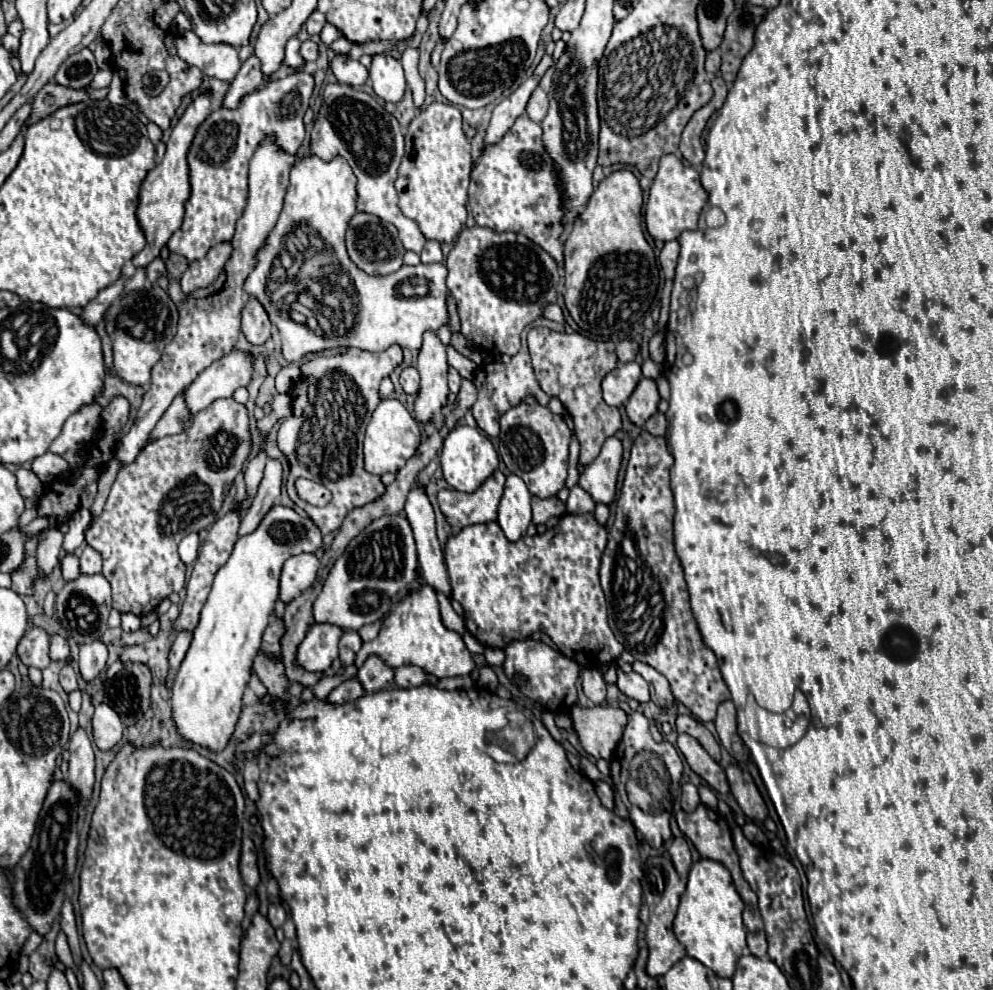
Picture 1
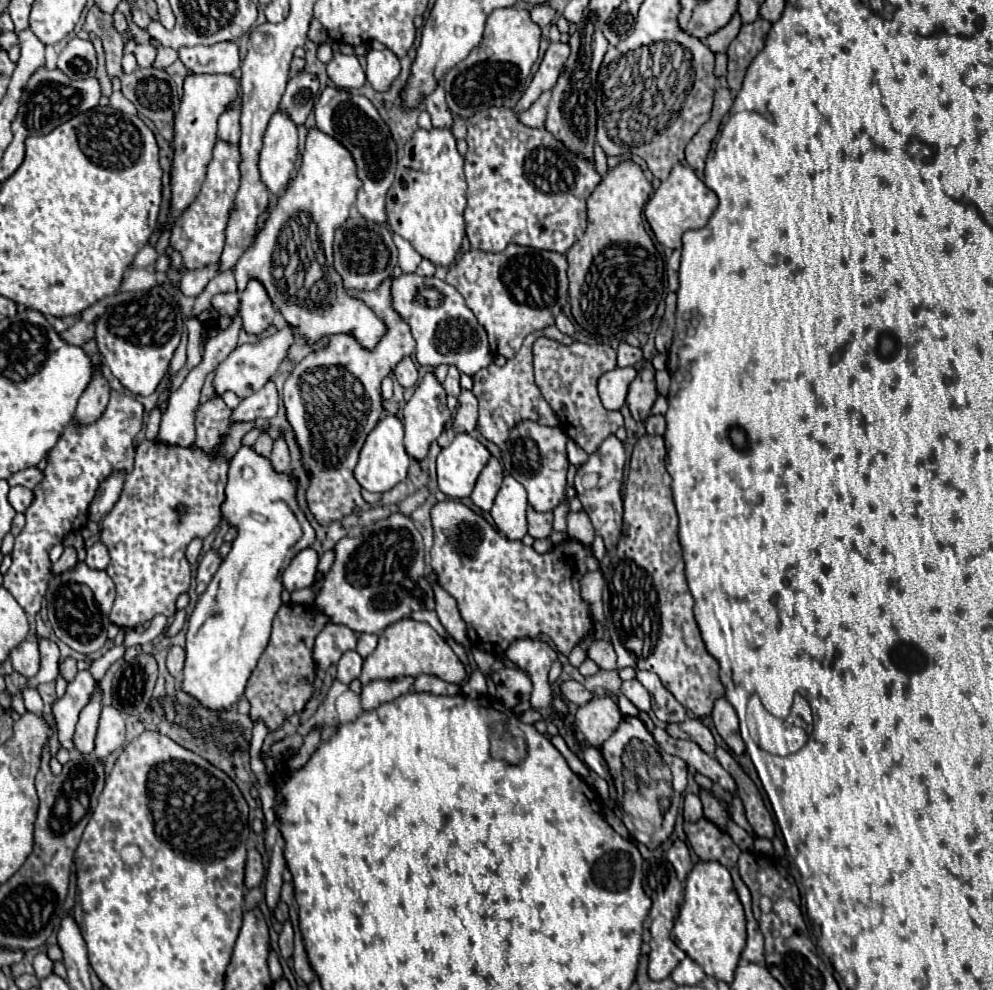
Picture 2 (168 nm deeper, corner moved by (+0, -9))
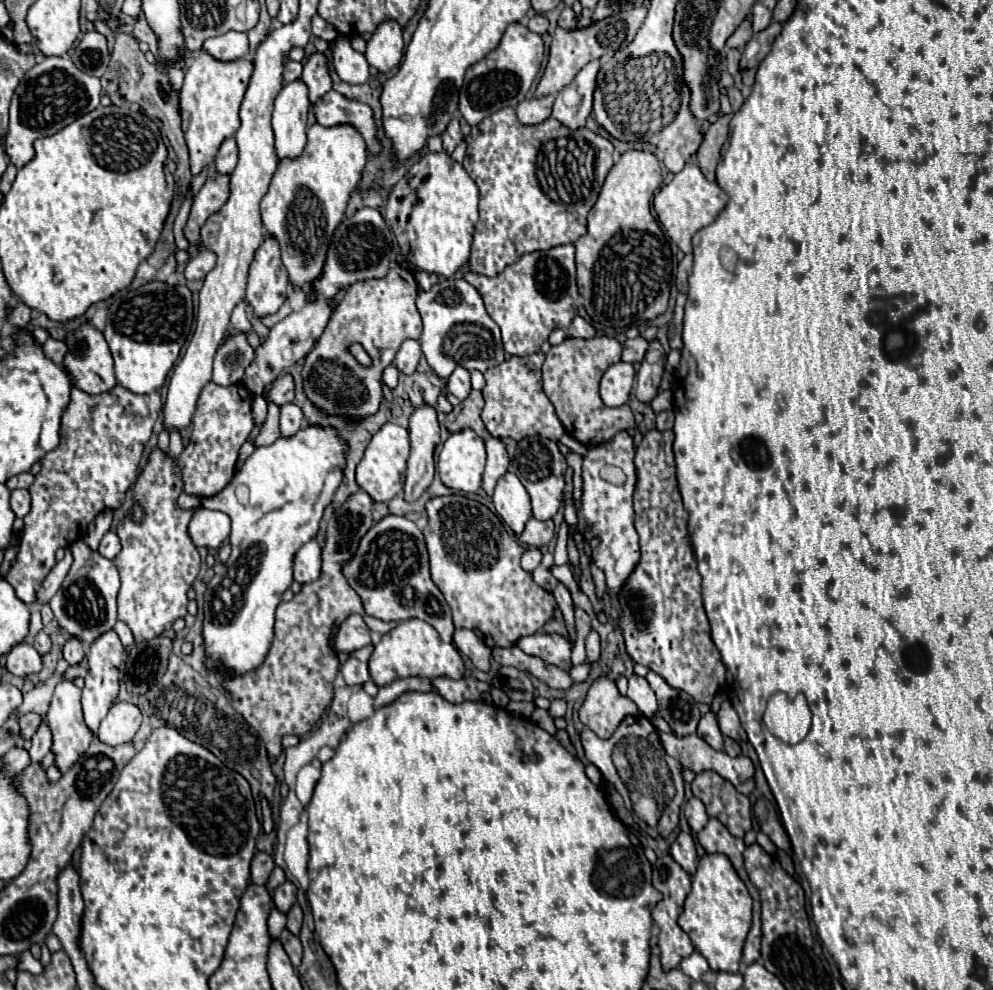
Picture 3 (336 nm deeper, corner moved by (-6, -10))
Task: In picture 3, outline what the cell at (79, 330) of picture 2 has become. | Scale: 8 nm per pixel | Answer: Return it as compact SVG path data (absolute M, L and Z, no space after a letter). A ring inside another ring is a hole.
M47 339L47 341L43 343L43 351L45 351L45 355L47 355L49 359L53 359L57 365L61 365L67 347L65 347L65 341L61 341L61 339Z

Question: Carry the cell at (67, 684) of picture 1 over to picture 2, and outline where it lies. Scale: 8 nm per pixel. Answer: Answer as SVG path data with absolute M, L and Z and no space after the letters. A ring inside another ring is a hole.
M65 658L65 660L61 660L59 672L61 672L61 676L63 676L67 682L71 682L71 678L75 678L75 674L77 674L77 660L75 660L75 658Z

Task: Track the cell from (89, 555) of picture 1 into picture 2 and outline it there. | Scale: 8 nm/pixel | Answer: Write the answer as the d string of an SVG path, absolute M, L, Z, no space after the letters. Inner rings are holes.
M93 542L89 548L87 548L87 558L85 558L87 566L95 568L95 570L105 570L107 564L109 564L109 552L105 548L103 542Z

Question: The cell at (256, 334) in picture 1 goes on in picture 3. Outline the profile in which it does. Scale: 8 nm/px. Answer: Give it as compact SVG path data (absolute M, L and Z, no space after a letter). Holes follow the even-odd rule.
M265 237L249 269L245 299L261 319L279 311L287 287L287 271L279 259L279 245L273 237Z

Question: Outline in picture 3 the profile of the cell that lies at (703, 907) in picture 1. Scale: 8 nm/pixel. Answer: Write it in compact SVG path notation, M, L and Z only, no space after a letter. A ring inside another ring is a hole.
M719 853L701 857L691 881L693 889L679 915L679 927L689 935L695 951L707 959L711 971L737 973L743 957L743 943L751 927L751 895L735 873L731 861Z

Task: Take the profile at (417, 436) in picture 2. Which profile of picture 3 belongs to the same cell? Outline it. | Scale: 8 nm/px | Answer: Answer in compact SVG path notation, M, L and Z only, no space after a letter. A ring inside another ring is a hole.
M431 405L417 407L409 417L409 435L411 435L411 455L407 459L407 479L403 497L405 501L417 501L421 493L431 485L435 463L433 453L441 443L439 437L439 419L437 409Z

